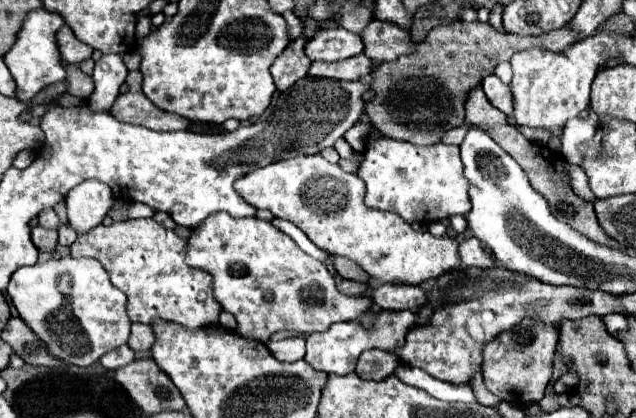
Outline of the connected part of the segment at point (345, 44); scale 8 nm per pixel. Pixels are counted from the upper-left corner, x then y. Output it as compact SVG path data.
M322 28L306 46L304 52L310 60L338 62L362 54L364 46L358 34L344 28Z

